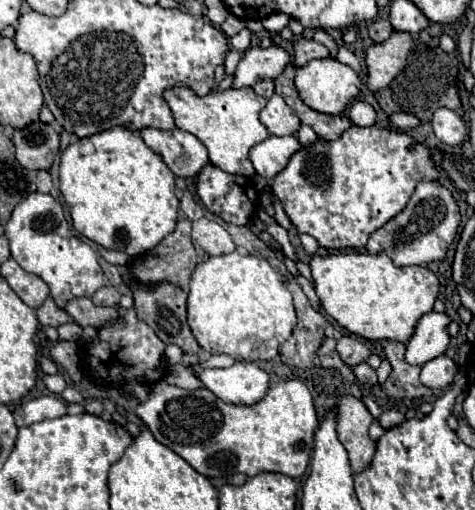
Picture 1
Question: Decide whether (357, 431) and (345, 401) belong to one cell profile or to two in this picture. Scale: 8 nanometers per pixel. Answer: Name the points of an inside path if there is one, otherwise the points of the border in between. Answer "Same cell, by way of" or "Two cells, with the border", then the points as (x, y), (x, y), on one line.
Same cell, by way of (357, 413)

